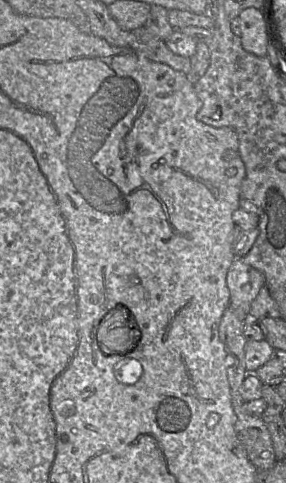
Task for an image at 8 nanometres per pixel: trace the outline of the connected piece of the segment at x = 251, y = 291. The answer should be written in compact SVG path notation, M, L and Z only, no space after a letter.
M235 258L227 272L226 282L230 292L230 306L237 313L248 317L251 303L265 285L264 274L244 263L242 258Z

